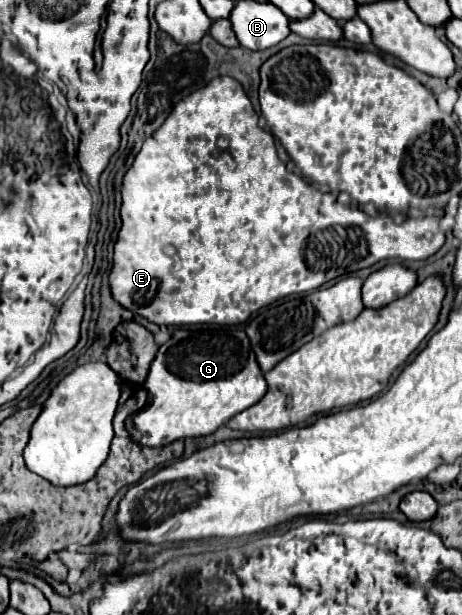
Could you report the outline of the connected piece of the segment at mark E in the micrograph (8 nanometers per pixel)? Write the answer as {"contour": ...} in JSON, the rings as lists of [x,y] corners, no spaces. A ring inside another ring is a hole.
{"contour":[[[218,76],[204,88],[198,88],[190,96],[182,98],[170,112],[170,116],[164,120],[162,128],[154,132],[152,138],[146,138],[142,150],[138,152],[132,168],[124,176],[124,186],[122,186],[122,228],[118,232],[118,242],[114,246],[114,266],[110,272],[110,286],[114,298],[128,310],[146,316],[150,322],[156,324],[174,324],[174,326],[184,326],[184,324],[244,324],[248,316],[262,306],[284,298],[288,294],[296,292],[308,292],[316,290],[318,286],[344,276],[352,274],[360,268],[368,268],[380,260],[426,260],[434,252],[438,252],[444,244],[444,232],[440,230],[440,220],[444,218],[446,212],[438,212],[434,216],[408,216],[404,222],[396,224],[388,214],[380,212],[376,216],[368,216],[360,208],[350,208],[330,192],[320,192],[314,184],[302,180],[298,174],[288,172],[286,164],[278,158],[274,138],[270,132],[262,130],[258,126],[258,116],[238,84],[238,80],[230,76]],[[164,246],[174,246],[176,252],[172,256],[164,254]]]}

